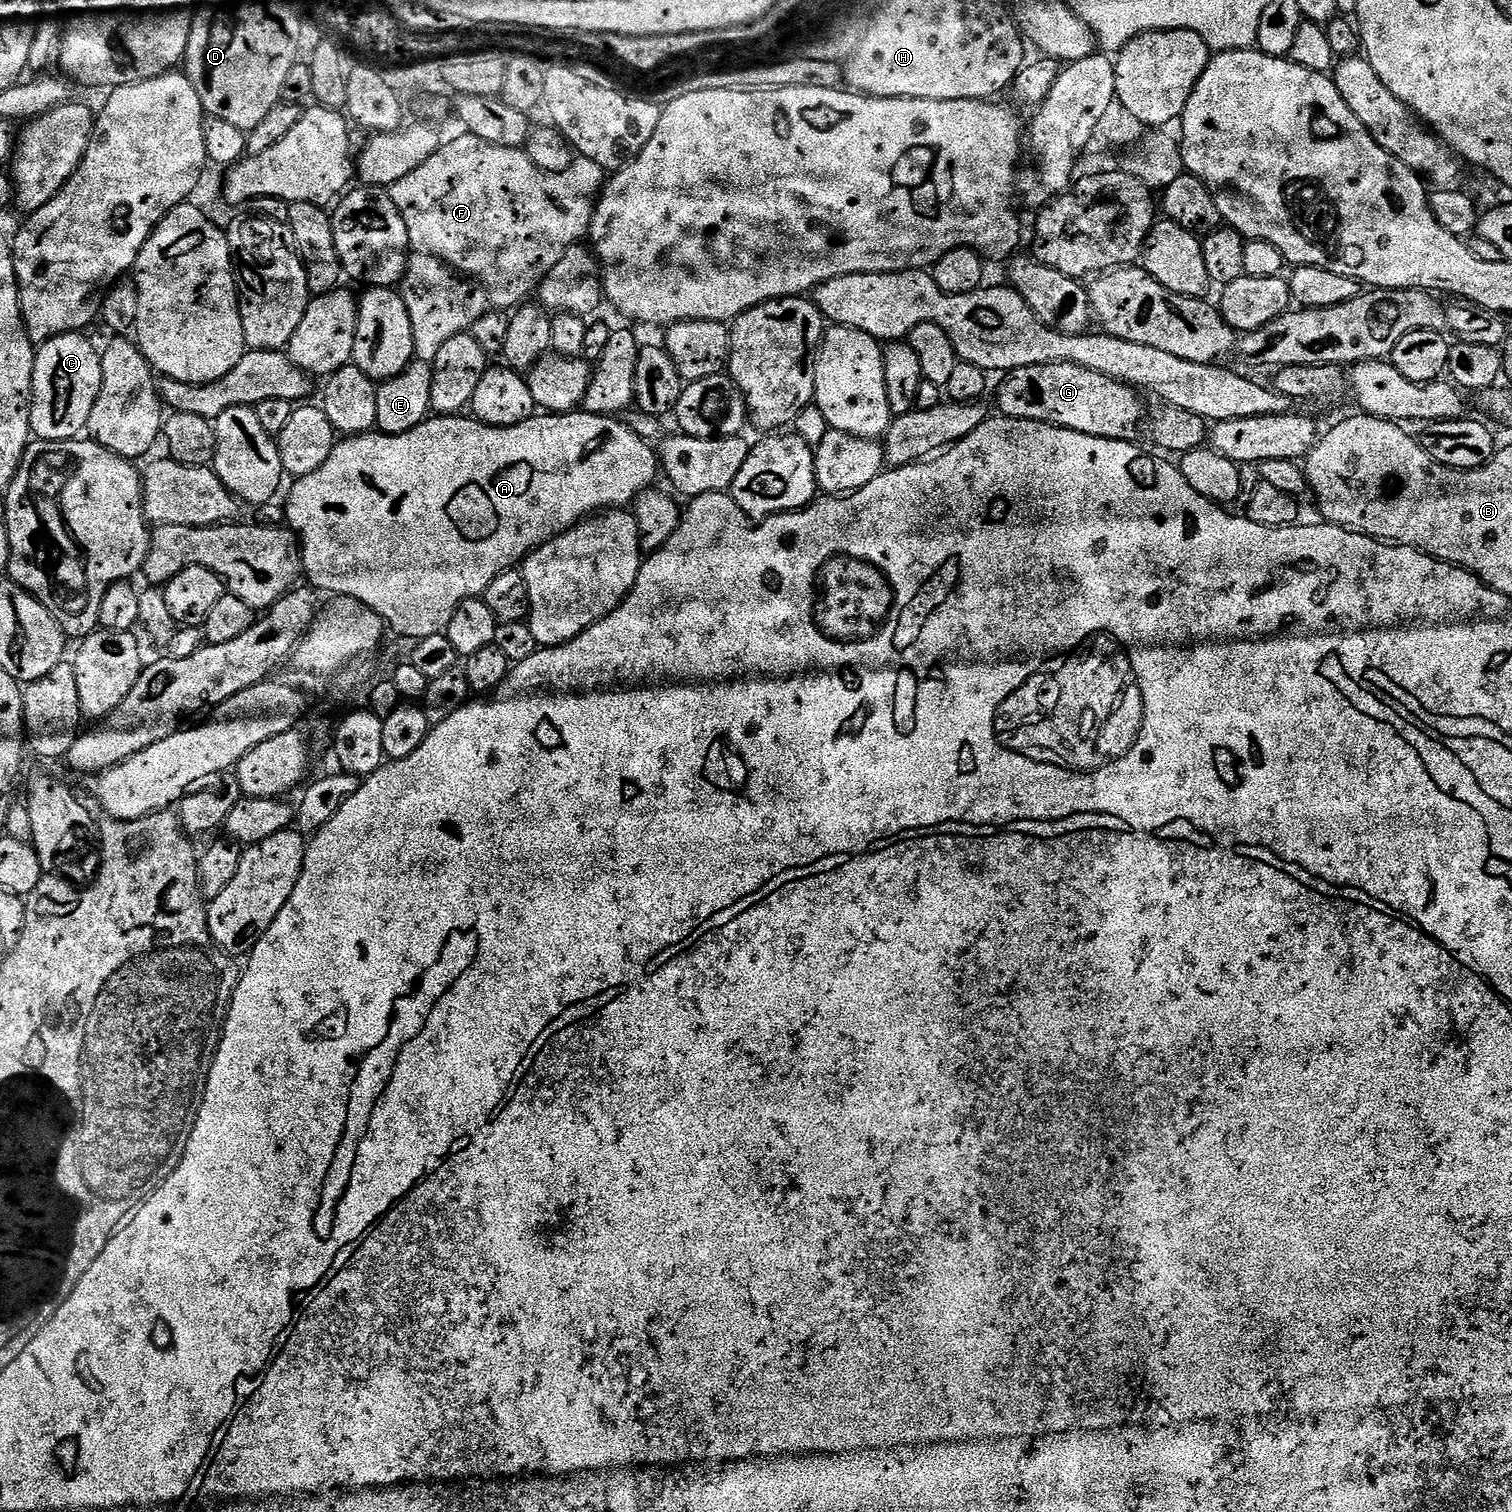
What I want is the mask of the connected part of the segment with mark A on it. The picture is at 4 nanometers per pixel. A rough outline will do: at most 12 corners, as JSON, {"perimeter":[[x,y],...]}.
{"perimeter":[[436,414],[288,492],[321,593],[409,642],[657,483],[615,415]]}

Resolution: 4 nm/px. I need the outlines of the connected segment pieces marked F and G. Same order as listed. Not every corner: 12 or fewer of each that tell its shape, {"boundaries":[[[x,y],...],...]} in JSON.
{"boundaries":[[[459,134],[387,189],[415,359],[537,291],[606,169]],[[1073,364],[1016,368],[999,415],[1128,440],[1141,393]]]}

